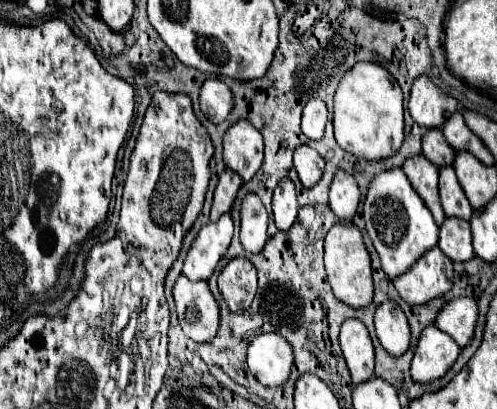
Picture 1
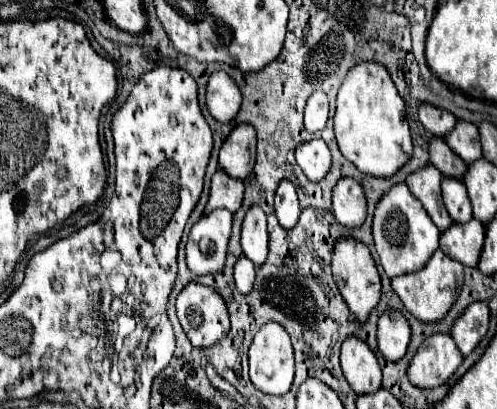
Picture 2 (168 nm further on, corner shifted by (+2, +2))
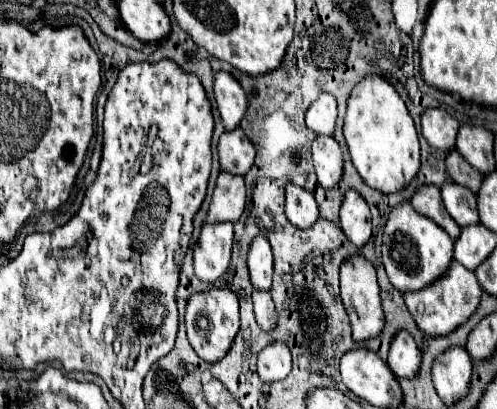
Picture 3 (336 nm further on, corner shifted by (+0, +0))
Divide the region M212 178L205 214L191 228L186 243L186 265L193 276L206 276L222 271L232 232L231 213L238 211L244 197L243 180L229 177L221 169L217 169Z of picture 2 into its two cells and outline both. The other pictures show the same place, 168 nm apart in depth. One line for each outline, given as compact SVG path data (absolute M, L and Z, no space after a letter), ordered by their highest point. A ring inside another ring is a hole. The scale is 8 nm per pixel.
M217 169L212 177L209 200L204 215L211 215L213 211L222 208L230 213L238 211L244 197L243 180L229 177L225 171Z
M219 208L211 215L204 215L190 230L186 246L186 265L193 276L206 276L222 271L225 265L227 245L231 235L231 213Z

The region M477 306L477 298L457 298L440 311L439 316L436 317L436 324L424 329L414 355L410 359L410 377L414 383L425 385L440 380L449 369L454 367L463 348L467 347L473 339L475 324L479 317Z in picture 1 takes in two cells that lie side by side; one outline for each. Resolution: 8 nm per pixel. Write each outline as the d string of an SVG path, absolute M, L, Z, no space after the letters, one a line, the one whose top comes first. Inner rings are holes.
M462 297L451 301L436 317L436 327L452 337L459 347L467 347L479 317L477 306L477 298Z
M436 324L424 329L410 367L410 377L414 383L425 385L441 377L454 367L463 348L454 339L436 327Z

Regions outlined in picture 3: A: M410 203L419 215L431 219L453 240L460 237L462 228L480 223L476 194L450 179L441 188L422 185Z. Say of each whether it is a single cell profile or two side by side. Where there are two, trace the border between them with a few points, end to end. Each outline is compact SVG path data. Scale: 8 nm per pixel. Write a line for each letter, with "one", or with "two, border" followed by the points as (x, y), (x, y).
A: two, border (440, 188), (441, 199), (446, 212), (461, 228)

